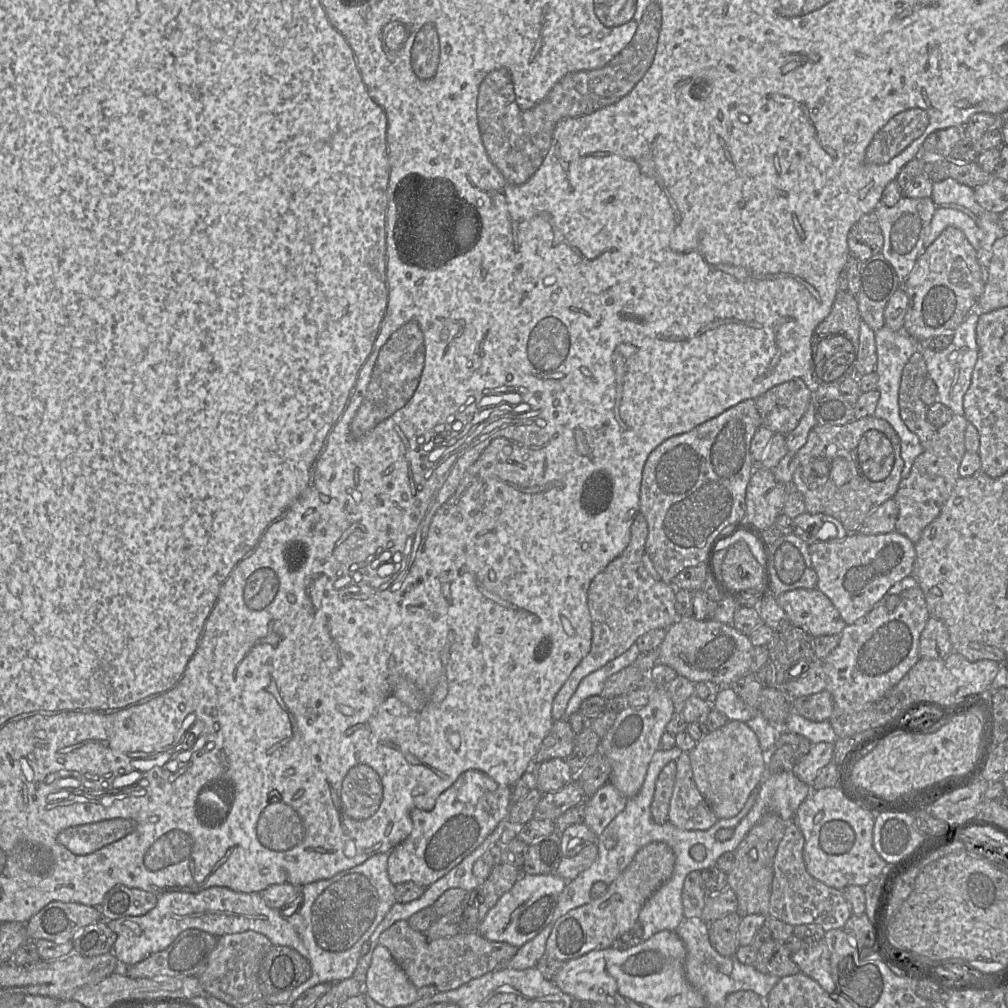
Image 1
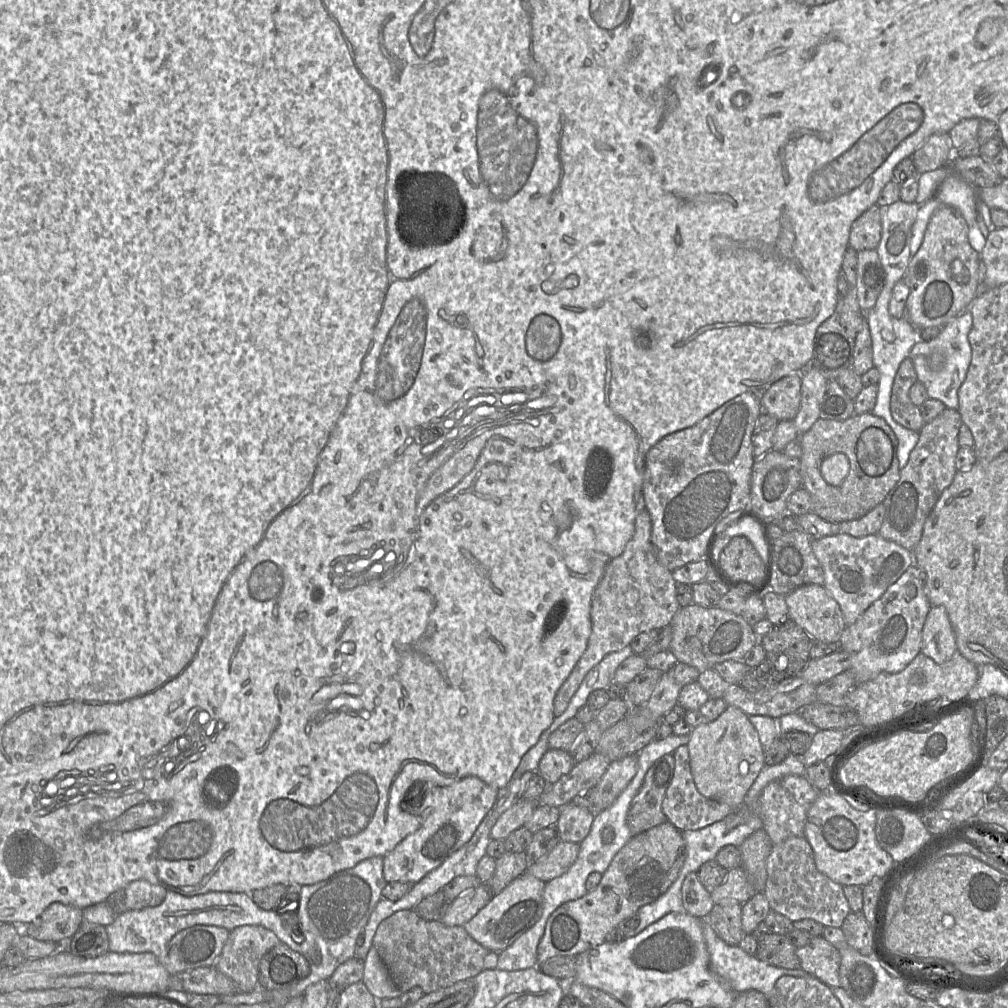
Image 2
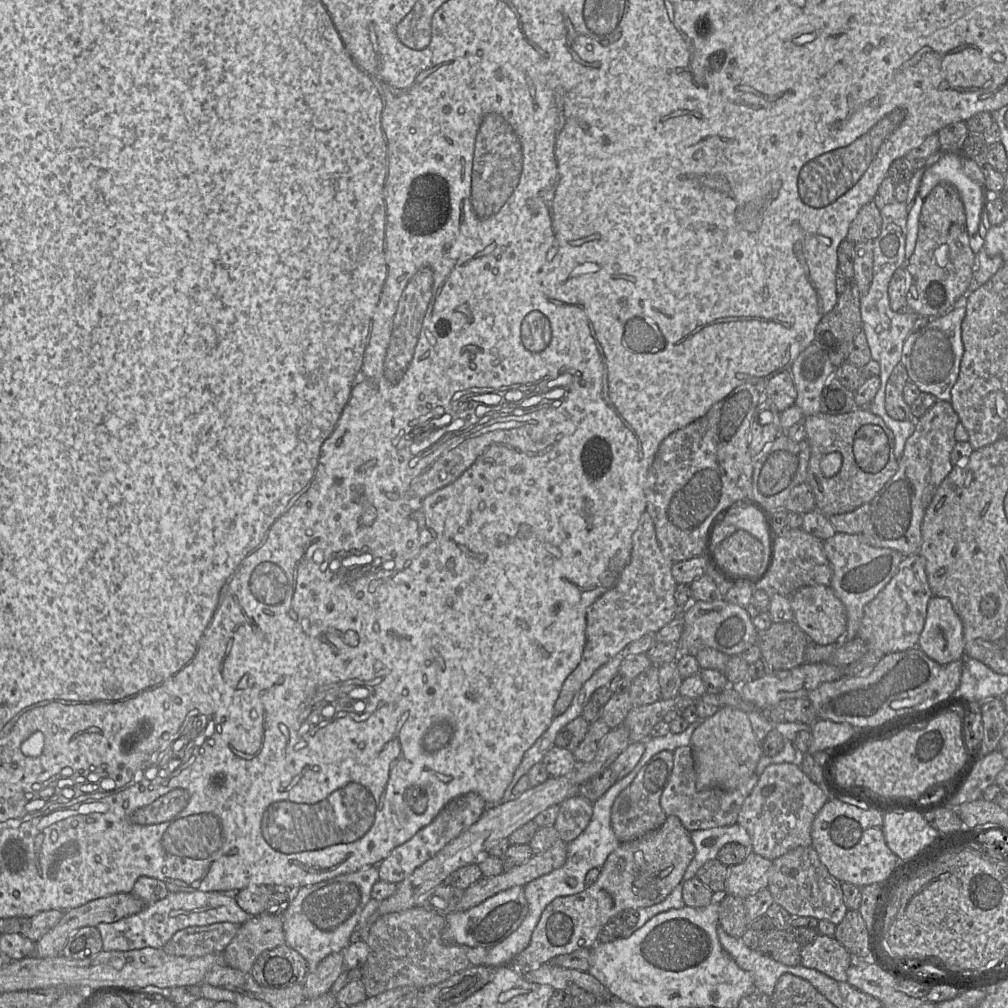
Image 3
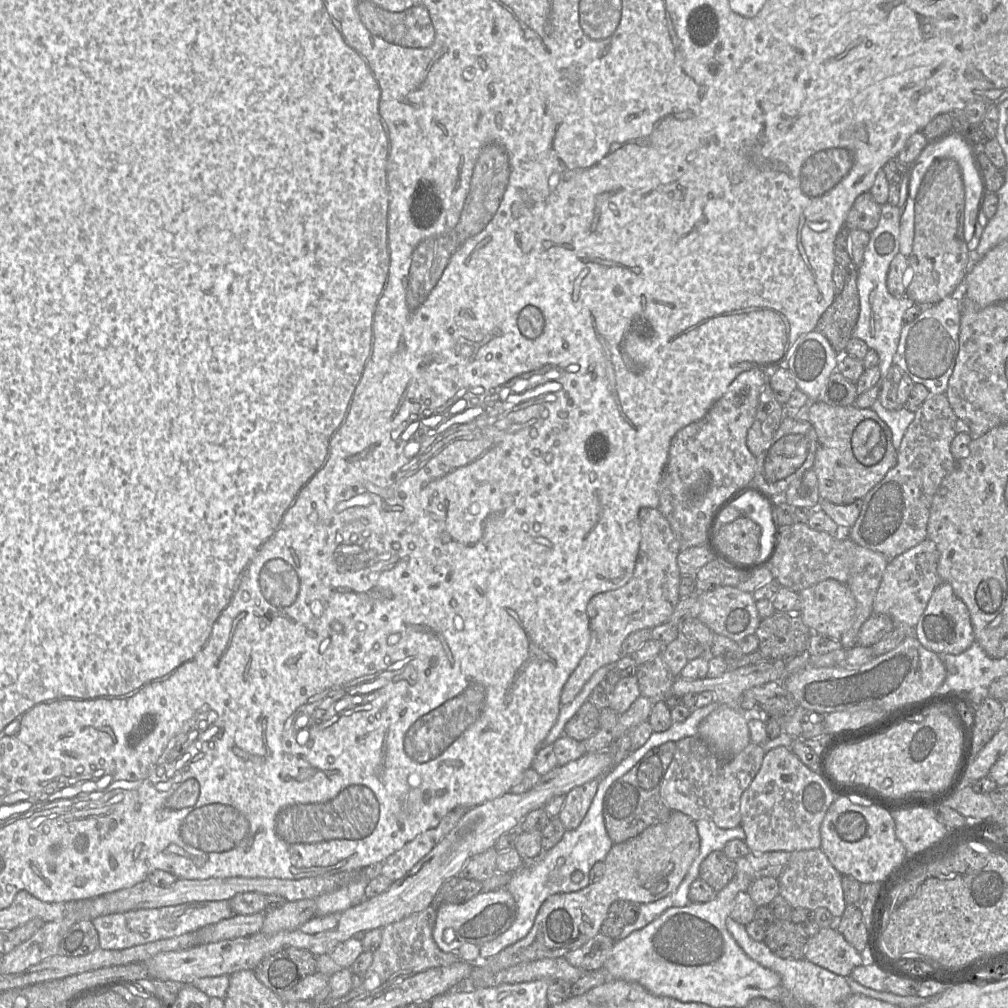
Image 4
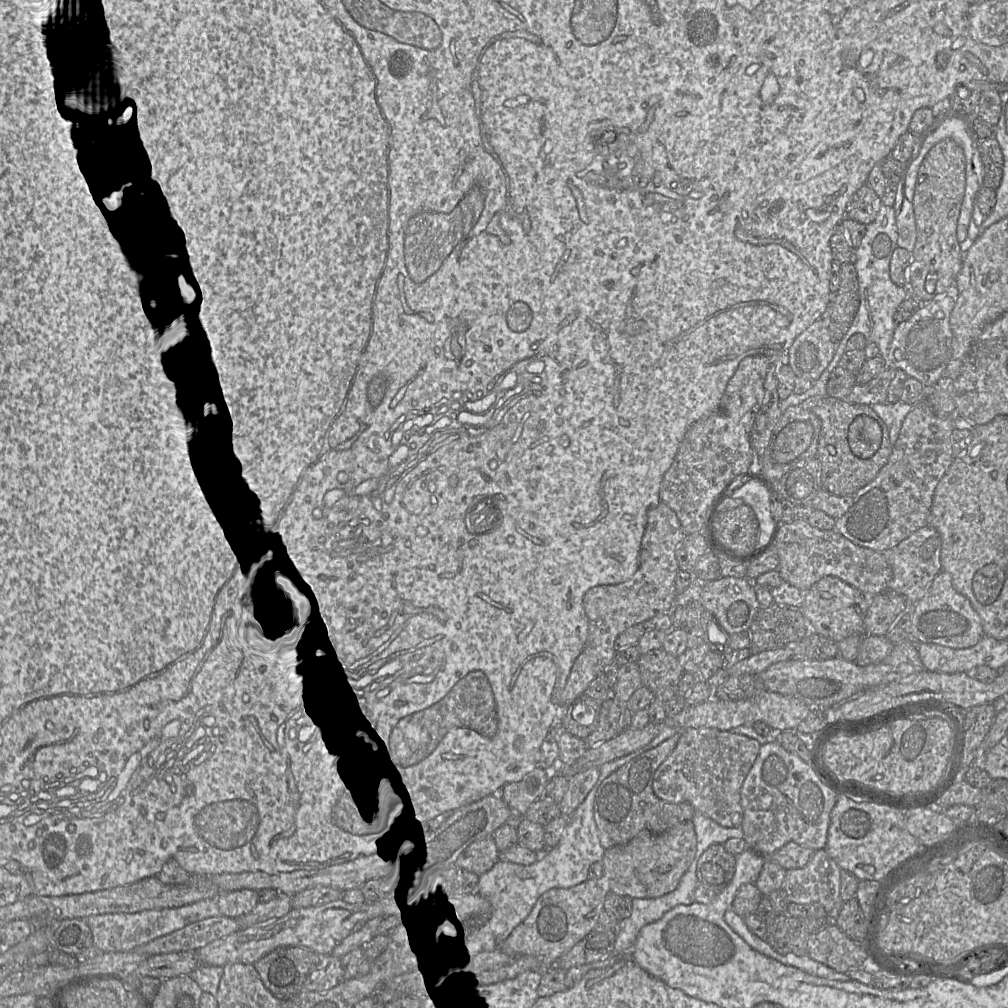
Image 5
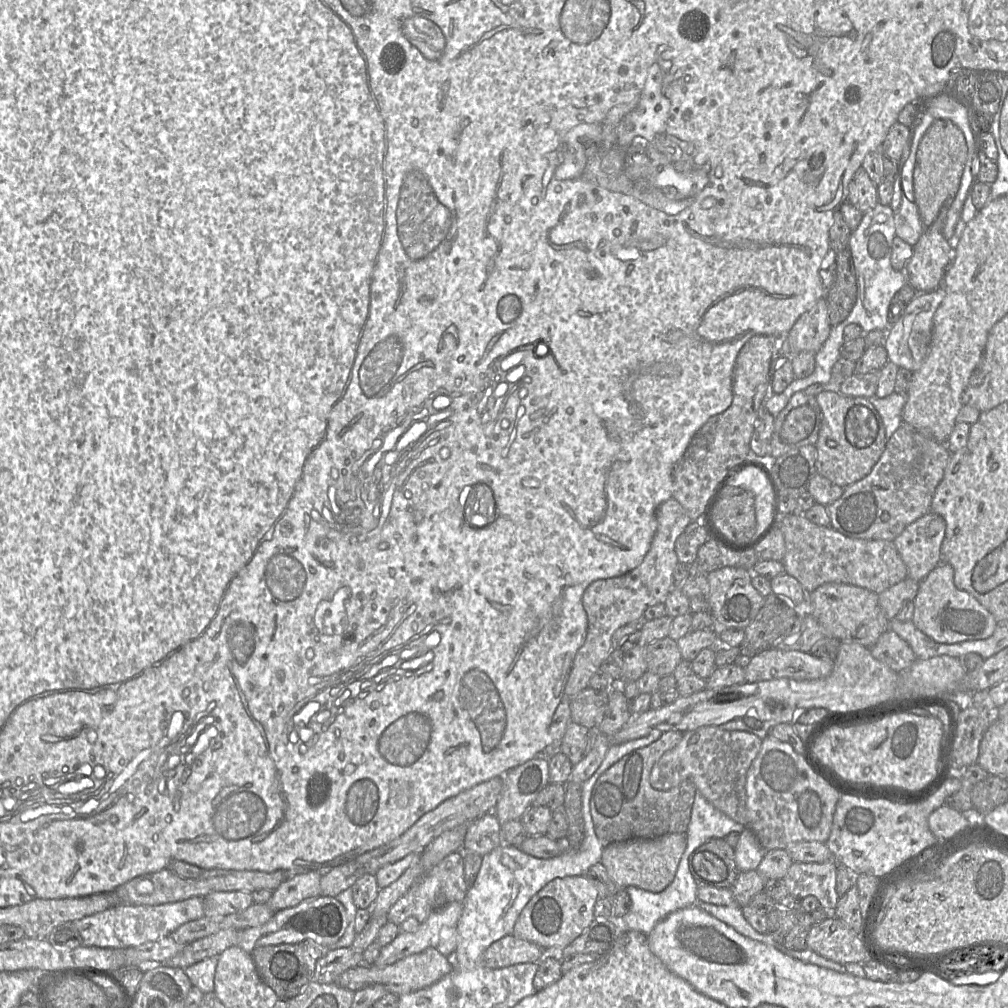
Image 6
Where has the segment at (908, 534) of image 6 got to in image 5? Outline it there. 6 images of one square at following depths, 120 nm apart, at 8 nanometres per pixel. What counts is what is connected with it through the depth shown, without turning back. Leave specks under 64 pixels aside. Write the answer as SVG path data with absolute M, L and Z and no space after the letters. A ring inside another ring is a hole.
M930 524L916 530L898 545L883 553L886 553L892 568L892 579L888 590L904 596L911 606L925 596L934 578L942 570L941 537Z

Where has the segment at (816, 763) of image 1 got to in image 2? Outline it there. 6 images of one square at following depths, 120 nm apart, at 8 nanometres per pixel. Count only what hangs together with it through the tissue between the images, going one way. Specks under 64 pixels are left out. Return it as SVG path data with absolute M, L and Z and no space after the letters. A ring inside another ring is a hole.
M836 729L819 730L812 737L812 743L803 756L798 756L806 767L824 762L841 748L844 733Z

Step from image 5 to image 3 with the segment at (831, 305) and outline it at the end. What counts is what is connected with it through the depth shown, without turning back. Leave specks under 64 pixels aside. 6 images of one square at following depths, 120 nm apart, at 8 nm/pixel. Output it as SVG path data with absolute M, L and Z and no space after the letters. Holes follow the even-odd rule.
M854 280L848 281L846 289L838 296L834 308L822 317L816 327L814 343L828 355L830 362L835 368L848 361L854 339L862 329L860 300L861 294L856 282Z

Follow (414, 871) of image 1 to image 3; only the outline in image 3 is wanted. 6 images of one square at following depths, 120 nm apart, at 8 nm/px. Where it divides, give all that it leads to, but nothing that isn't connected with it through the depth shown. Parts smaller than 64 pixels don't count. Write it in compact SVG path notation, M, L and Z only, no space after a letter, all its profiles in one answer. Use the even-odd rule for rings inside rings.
M470 792L454 798L444 806L430 824L419 830L408 841L396 847L388 857L377 865L379 878L396 884L401 882L417 867L432 858L449 842L473 825L485 810L486 802L477 793Z

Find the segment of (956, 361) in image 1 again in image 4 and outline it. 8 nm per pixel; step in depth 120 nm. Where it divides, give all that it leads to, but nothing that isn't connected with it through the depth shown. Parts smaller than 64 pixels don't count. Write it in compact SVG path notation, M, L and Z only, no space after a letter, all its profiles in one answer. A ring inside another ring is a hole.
M951 296L940 302L922 308L920 315L913 321L905 323L893 364L909 376L915 384L922 384L930 395L945 394L959 351L959 331L962 304Z

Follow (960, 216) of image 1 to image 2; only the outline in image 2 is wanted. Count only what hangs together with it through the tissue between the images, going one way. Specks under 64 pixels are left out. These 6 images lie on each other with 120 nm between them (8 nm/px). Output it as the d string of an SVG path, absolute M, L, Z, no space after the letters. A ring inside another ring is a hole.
M957 173L947 176L934 196L922 204L917 212L912 227L911 258L917 253L923 242L931 215L940 206L950 206L960 212L969 228L969 243L980 254L987 238L983 236L978 226L977 200L978 189L976 187L963 180Z

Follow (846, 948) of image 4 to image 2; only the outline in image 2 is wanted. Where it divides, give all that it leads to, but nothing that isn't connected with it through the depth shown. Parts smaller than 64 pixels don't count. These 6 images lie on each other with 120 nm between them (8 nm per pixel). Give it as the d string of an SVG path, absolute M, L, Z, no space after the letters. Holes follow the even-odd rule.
M823 936L811 937L807 945L797 948L796 954L803 970L831 988L840 986L840 953Z

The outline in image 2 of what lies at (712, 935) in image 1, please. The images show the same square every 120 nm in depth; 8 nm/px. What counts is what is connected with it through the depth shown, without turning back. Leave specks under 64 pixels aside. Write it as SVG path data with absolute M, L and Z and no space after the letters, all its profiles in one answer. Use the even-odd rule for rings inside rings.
M737 901L714 904L707 922L715 933L731 946L739 945L746 934L742 926L742 904Z

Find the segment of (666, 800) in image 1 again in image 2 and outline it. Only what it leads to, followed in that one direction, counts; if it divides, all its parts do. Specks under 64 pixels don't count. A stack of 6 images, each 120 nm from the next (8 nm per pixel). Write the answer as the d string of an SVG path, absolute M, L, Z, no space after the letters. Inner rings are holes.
M666 754L647 770L627 814L627 824L633 836L667 821L662 802L671 783L674 768L673 754Z

